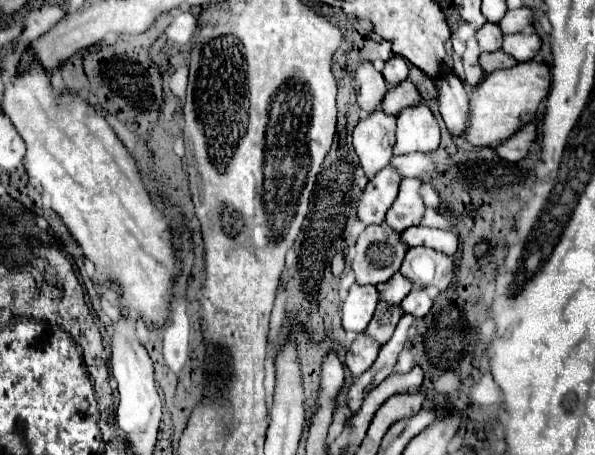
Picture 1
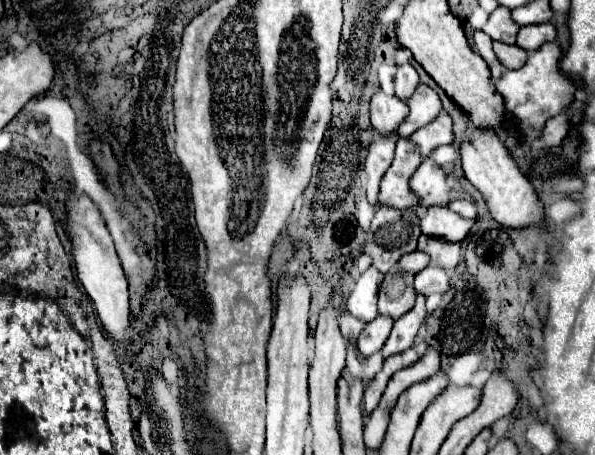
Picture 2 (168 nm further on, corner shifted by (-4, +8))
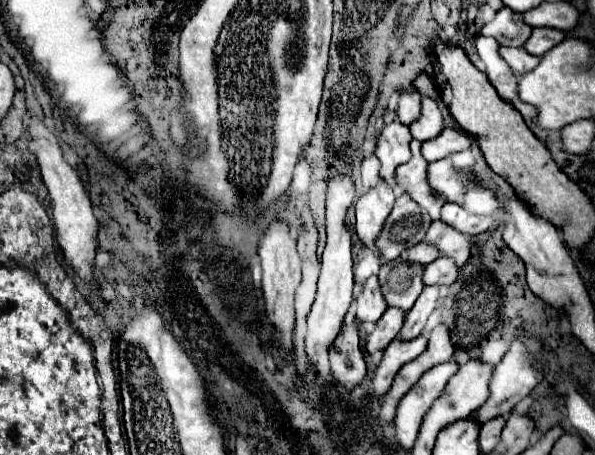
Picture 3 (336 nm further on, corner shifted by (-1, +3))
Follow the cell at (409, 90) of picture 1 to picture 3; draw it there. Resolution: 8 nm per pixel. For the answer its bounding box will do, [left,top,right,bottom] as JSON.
[410,97,444,141]

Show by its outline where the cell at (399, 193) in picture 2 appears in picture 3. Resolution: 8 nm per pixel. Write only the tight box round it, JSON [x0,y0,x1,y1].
[394,139,444,219]

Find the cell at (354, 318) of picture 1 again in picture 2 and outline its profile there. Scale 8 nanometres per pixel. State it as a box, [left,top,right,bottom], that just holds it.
[347,268,383,322]

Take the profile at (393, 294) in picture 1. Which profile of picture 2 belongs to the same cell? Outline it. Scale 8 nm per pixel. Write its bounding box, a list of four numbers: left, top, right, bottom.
[397,250,429,274]

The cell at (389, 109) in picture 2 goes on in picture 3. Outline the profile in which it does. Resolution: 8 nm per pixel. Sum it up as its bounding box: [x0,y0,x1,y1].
[376,121,410,183]

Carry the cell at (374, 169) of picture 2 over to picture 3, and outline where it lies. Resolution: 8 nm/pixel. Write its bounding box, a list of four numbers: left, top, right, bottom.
[356,179,394,255]

